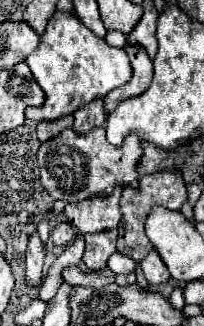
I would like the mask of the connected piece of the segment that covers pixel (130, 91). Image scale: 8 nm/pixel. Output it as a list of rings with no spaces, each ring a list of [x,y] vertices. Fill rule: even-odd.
[[[126,47],[126,53],[132,61],[134,79],[130,79],[130,83],[126,87],[118,87],[110,95],[106,95],[106,99],[104,99],[106,115],[110,115],[118,107],[120,101],[142,95],[150,87],[150,81],[152,81],[152,61],[150,61],[150,57],[144,51],[140,51],[140,47]]]

